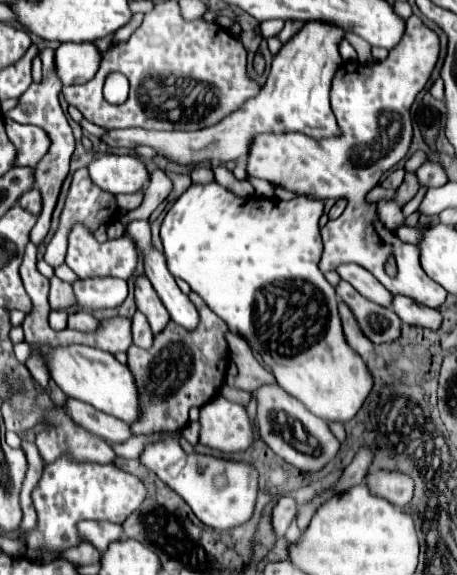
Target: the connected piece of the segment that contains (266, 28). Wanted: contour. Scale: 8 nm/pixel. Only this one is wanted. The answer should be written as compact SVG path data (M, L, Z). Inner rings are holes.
M273 19L273 21L263 21L261 23L261 33L263 33L265 39L277 35L279 29L283 29L283 21L281 19Z

